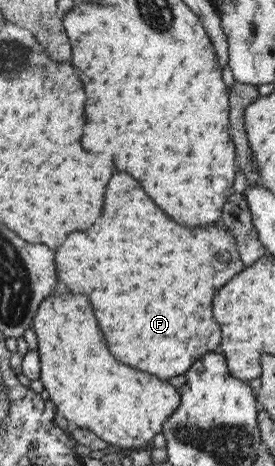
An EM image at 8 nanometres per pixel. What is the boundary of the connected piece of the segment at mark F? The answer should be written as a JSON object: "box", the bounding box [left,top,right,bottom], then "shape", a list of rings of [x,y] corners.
{"box":[53,174,244,381],"shape":[[[127,174],[111,176],[99,220],[85,232],[69,234],[55,250],[53,262],[57,278],[65,284],[67,292],[87,296],[111,356],[163,381],[185,373],[199,356],[218,350],[221,330],[211,318],[211,298],[244,267],[231,234],[219,221],[207,228],[177,226]]]}

